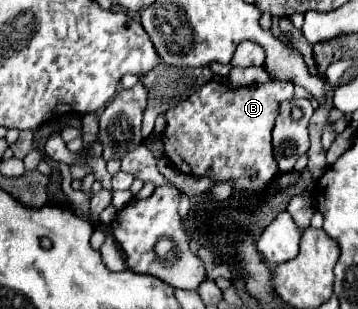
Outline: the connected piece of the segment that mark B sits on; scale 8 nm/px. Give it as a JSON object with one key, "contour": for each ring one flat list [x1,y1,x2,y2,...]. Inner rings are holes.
{"contour":[[273,80,267,84,251,84,239,90,227,90,219,82,207,82,197,90,193,96,189,96,185,102,179,102,175,108,165,112,167,126,163,130,163,146,165,156,173,162,177,170,183,174,195,176,195,178,211,178,217,184,219,182,231,182,233,184,233,196,261,196,263,190,271,184,271,180,279,174,277,162,273,158,273,146,271,146,271,130,273,122,279,114,279,106,285,100,293,98,293,82,281,82]]}

